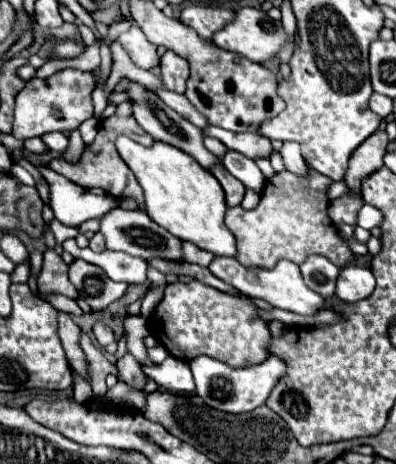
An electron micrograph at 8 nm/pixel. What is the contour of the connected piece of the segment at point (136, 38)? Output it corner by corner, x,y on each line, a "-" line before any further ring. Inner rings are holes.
131,26
127,32
117,36
117,42
121,42
121,46
125,48
125,52
129,54
129,58
139,66
149,70
151,66
159,64
159,56
157,56
157,46
153,46
145,34
141,32
139,26

